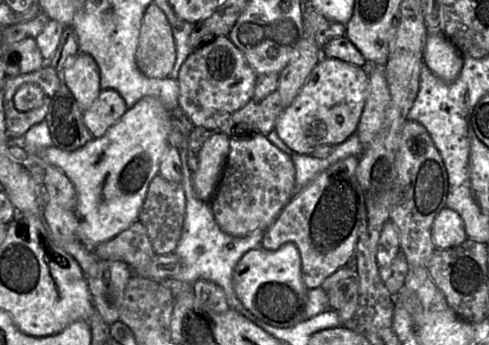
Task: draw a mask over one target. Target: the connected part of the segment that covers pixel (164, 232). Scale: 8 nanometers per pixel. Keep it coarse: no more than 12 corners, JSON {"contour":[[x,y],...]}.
{"contour":[[157,174],[137,219],[155,254],[175,251],[186,198]]}

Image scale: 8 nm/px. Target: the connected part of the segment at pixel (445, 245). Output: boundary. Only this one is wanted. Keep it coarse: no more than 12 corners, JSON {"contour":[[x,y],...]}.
{"contour":[[444,208],[432,225],[436,248],[462,244],[467,235],[459,214]]}

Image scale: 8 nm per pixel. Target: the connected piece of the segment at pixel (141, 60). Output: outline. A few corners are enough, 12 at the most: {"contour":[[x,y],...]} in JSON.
{"contour":[[150,5],[135,55],[148,78],[172,71],[176,48],[165,14]]}

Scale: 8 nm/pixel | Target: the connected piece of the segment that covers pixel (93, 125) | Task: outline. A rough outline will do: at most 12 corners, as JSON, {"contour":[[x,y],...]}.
{"contour":[[101,90],[84,111],[93,138],[102,137],[127,111],[122,96]]}

